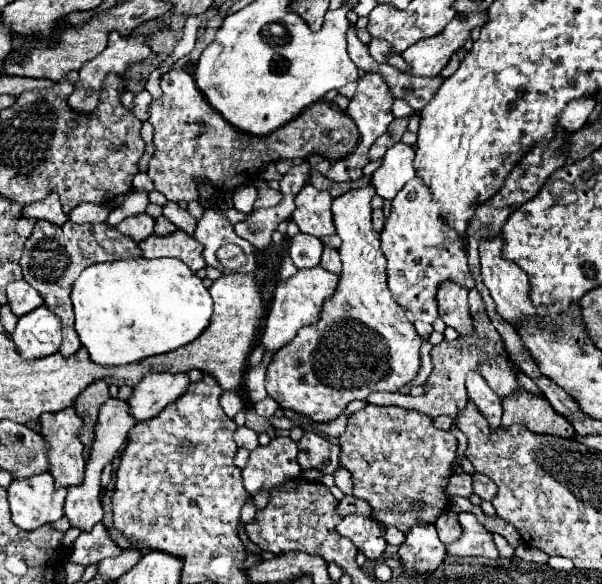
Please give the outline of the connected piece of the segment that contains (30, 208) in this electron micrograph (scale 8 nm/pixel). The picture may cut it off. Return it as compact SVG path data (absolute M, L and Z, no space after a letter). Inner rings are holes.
M57 193L47 195L43 201L25 205L25 207L23 207L23 215L25 215L25 217L33 217L33 219L45 219L45 221L55 223L55 225L63 225L63 223L69 221L69 217L67 217L67 215L63 213L63 209L61 209L59 195L57 195Z

